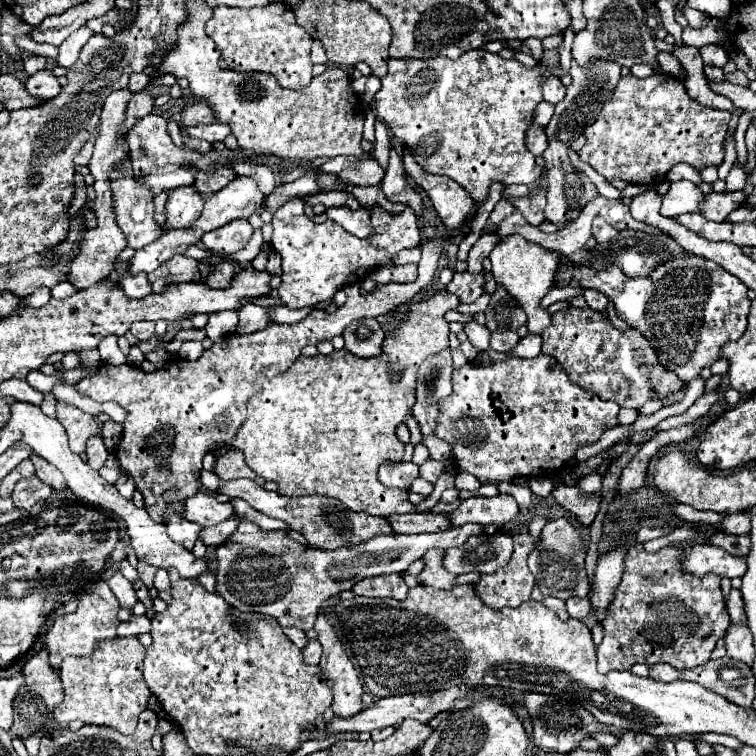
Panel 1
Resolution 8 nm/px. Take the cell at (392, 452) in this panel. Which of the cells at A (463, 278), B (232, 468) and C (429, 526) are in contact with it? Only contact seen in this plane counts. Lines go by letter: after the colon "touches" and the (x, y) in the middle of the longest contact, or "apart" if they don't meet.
A: touches (454, 293)
B: touches (245, 459)
C: touches (399, 513)

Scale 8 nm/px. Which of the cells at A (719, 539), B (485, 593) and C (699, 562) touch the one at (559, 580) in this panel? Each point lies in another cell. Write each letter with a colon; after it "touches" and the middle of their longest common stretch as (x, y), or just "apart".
A: apart
B: touches (527, 561)
C: apart

